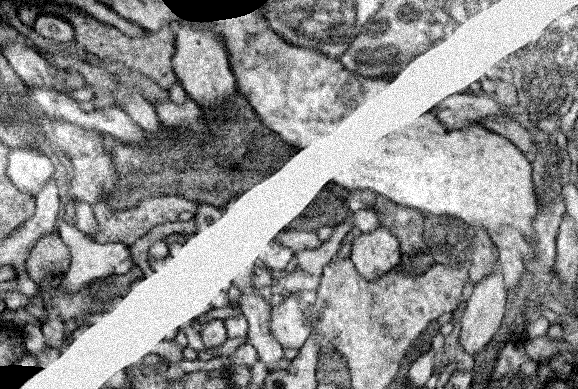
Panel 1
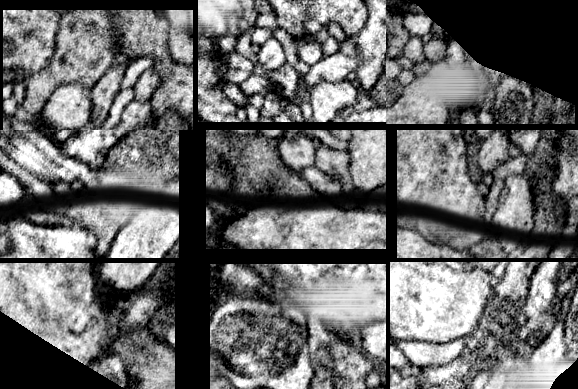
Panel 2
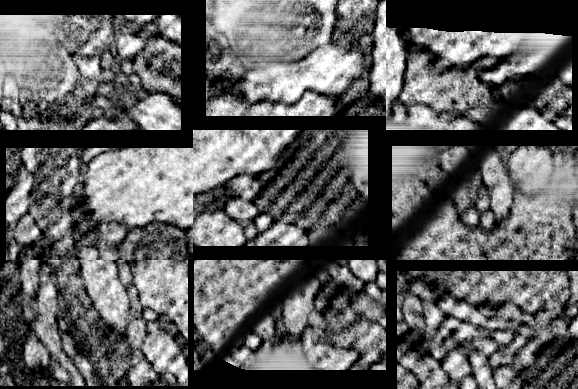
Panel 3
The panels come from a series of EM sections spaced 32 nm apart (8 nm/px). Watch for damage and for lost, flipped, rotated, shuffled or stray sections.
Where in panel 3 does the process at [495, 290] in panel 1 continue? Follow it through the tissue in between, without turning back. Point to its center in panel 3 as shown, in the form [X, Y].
[109, 296]

